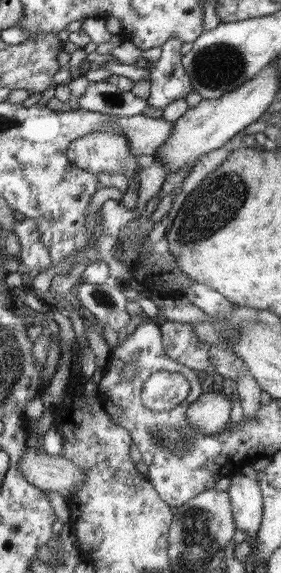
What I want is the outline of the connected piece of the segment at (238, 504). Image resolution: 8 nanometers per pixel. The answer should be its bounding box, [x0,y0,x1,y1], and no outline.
[226,473,263,540]

